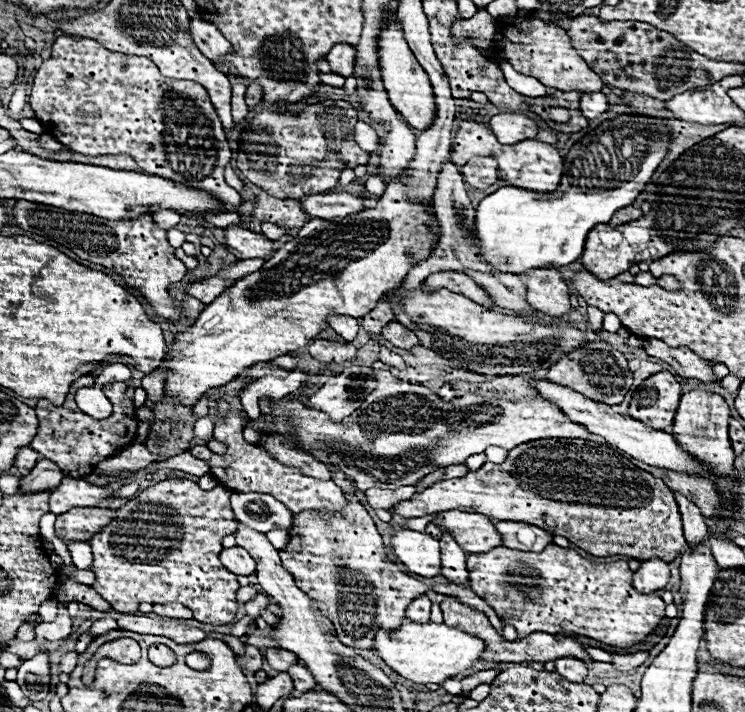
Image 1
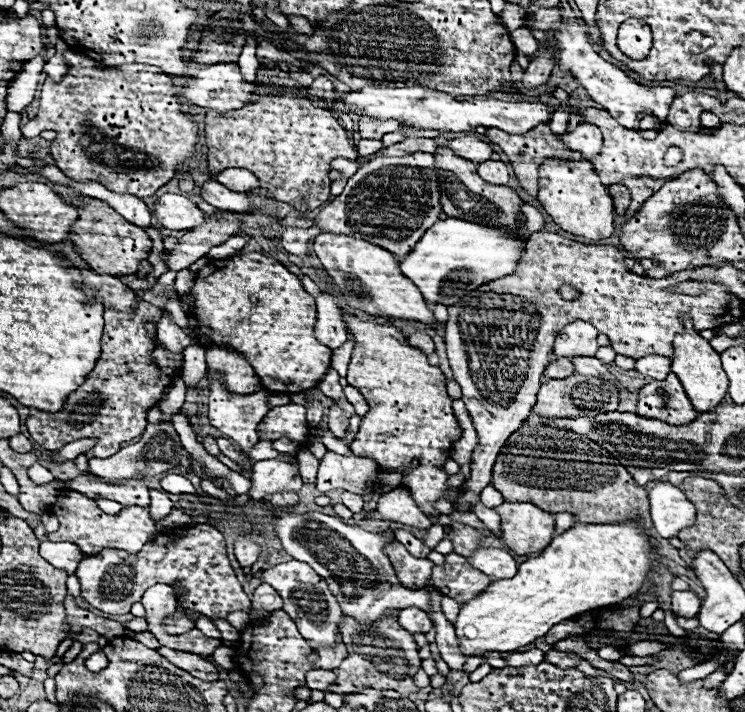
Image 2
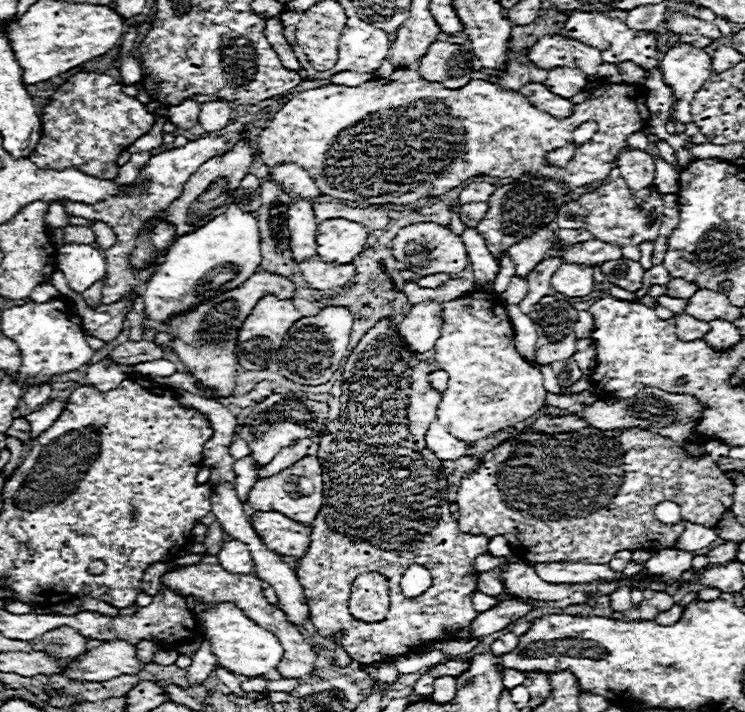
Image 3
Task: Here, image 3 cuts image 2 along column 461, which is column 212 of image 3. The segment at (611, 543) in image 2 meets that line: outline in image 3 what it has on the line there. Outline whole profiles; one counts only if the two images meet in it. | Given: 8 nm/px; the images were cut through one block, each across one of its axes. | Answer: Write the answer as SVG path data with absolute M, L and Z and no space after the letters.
M230 602L216 604L208 612L200 612L196 618L202 630L206 630L204 636L210 640L218 664L236 676L248 676L248 678L264 676L266 672L274 670L284 656L284 648L280 640L270 630L260 628L256 622L244 616L244 612Z

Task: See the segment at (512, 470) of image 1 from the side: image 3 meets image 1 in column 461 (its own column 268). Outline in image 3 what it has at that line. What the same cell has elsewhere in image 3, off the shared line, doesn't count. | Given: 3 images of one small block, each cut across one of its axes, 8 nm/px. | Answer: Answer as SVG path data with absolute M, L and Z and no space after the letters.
M304 456L290 468L282 470L276 476L258 480L250 494L248 494L248 504L258 512L258 510L276 510L288 516L290 520L302 522L302 524L312 524L320 506L322 506L322 466L316 456Z

